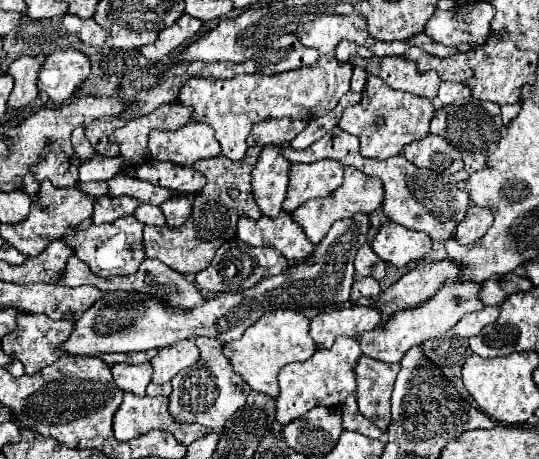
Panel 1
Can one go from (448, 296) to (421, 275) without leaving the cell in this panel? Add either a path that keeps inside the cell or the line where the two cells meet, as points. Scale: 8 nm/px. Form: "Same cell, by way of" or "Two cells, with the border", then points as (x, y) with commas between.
Two cells, with the border (380, 326), (390, 321), (398, 312), (420, 307), (431, 299), (433, 295), (436, 295), (437, 291), (442, 289), (448, 282), (458, 282), (460, 280)

